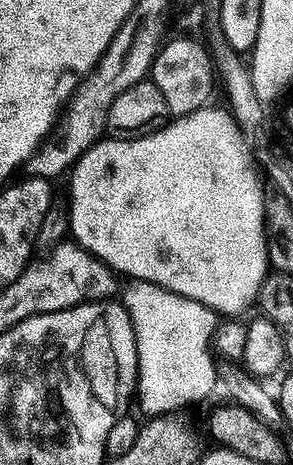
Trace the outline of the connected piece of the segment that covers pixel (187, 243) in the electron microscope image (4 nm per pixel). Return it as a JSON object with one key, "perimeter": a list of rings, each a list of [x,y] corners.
{"perimeter":[[[208,106],[198,108],[184,116],[174,117],[161,130],[148,136],[134,138],[100,138],[91,145],[91,149],[70,169],[71,176],[71,206],[70,235],[74,241],[87,252],[92,252],[99,260],[104,260],[117,274],[123,272],[131,280],[153,282],[170,292],[181,294],[185,298],[193,298],[217,314],[227,318],[238,317],[260,299],[263,282],[269,275],[269,255],[267,253],[267,218],[269,215],[269,200],[263,197],[263,180],[259,177],[259,168],[255,165],[255,156],[251,153],[248,137],[244,136],[238,123],[226,107],[214,108]]]}

